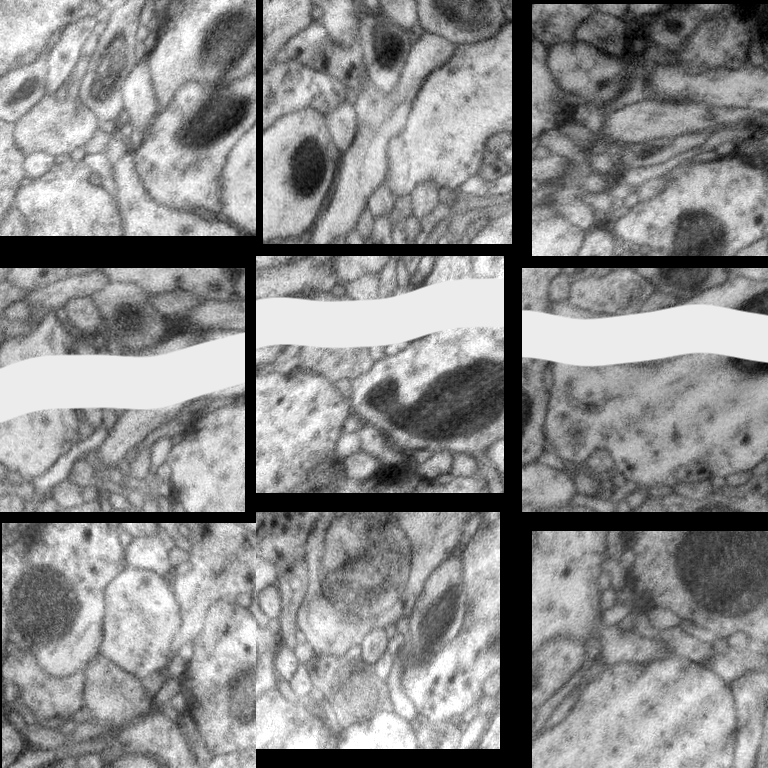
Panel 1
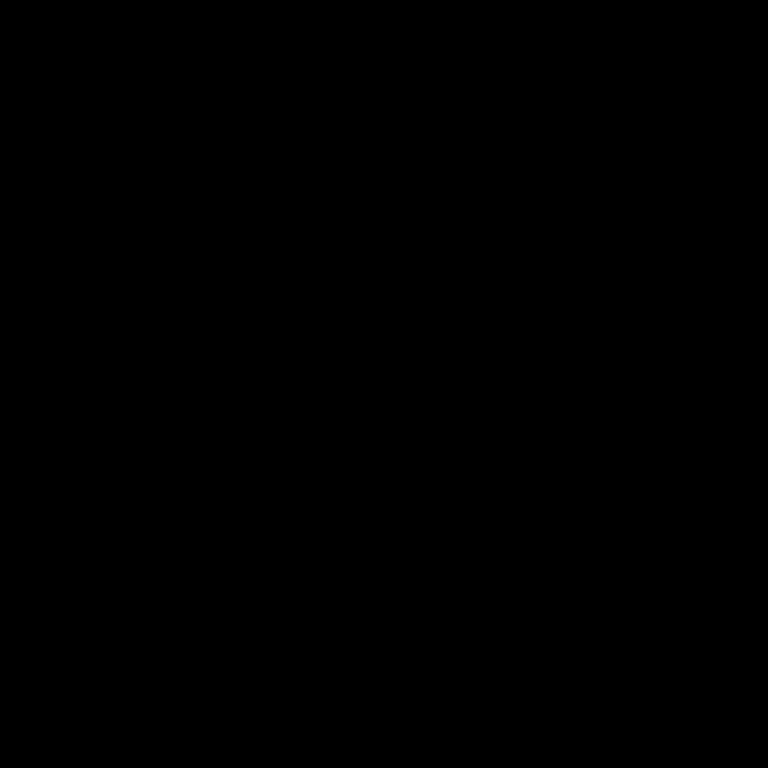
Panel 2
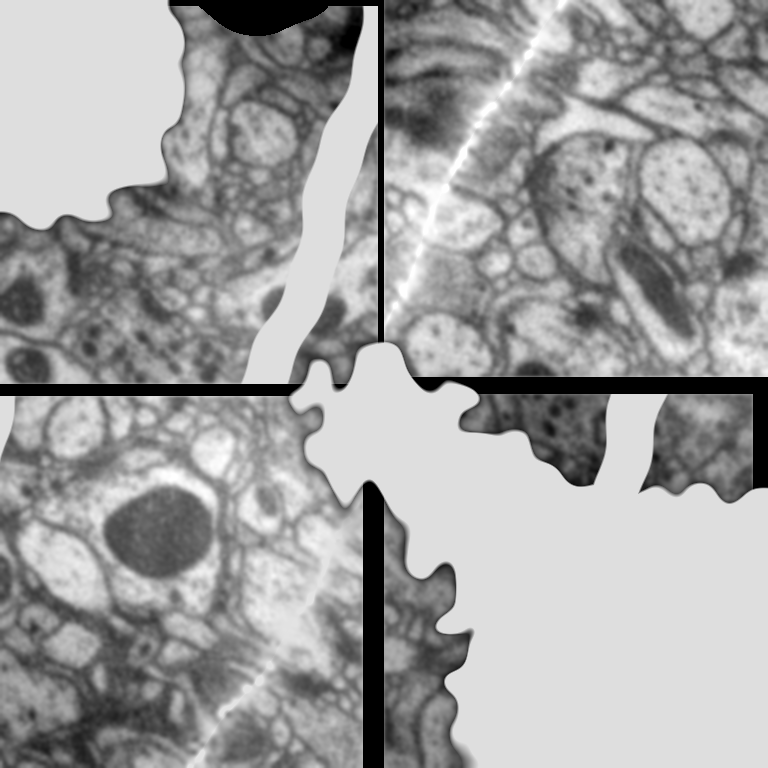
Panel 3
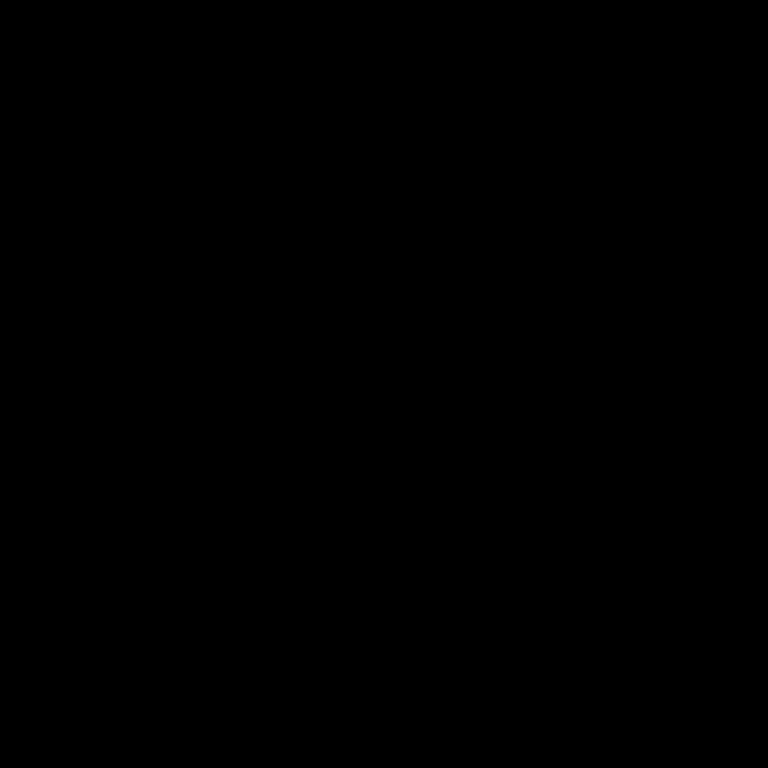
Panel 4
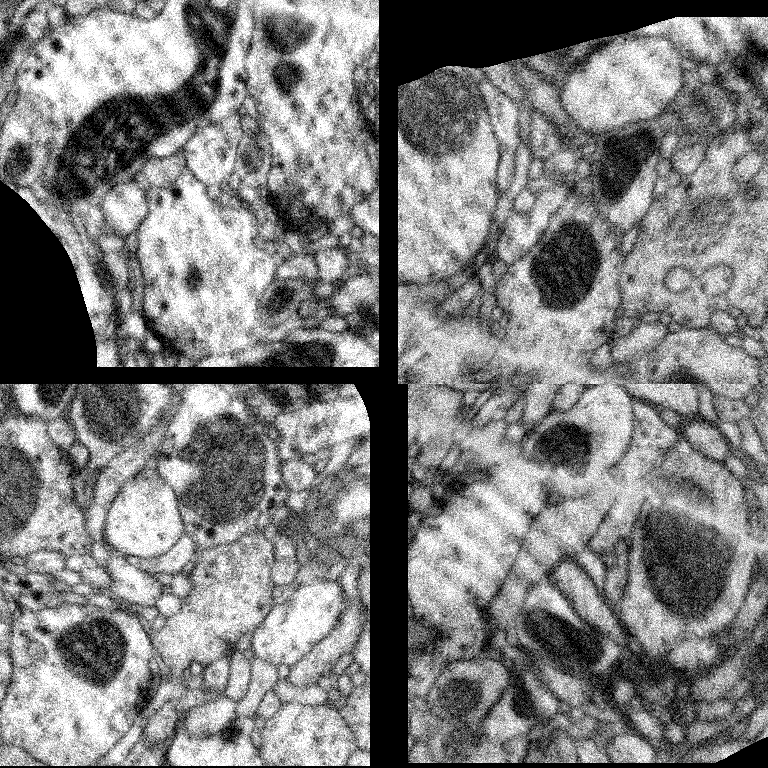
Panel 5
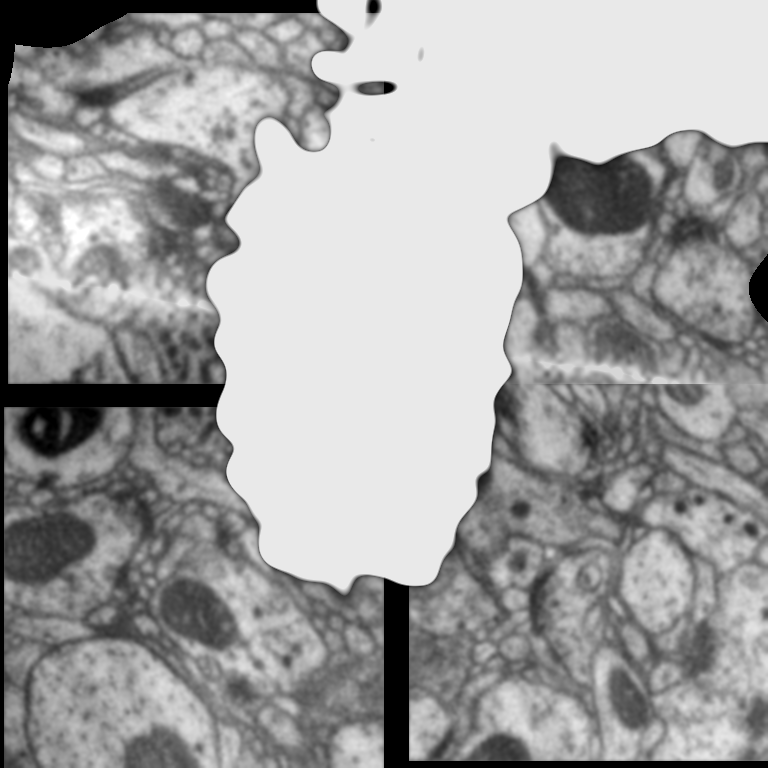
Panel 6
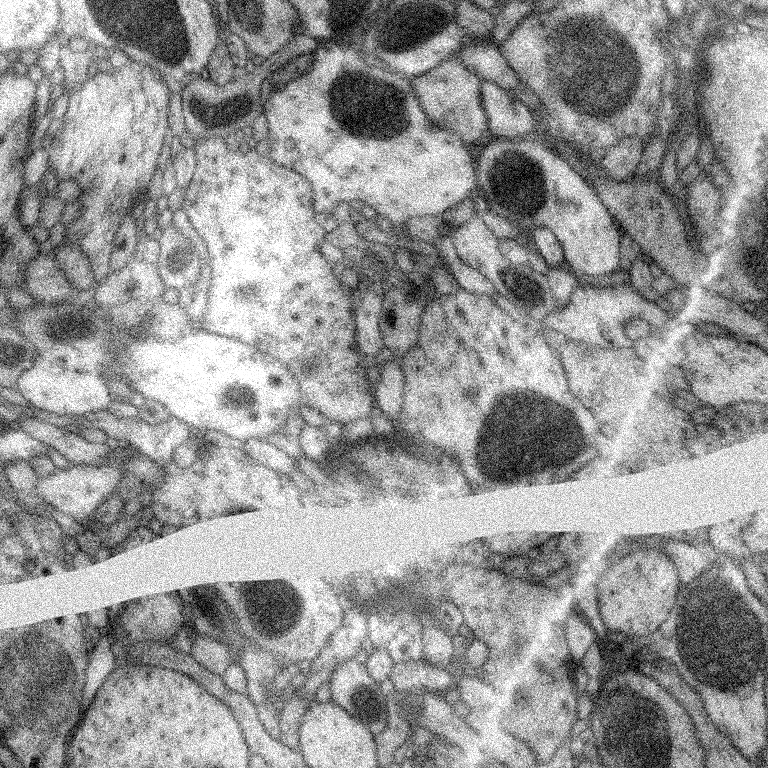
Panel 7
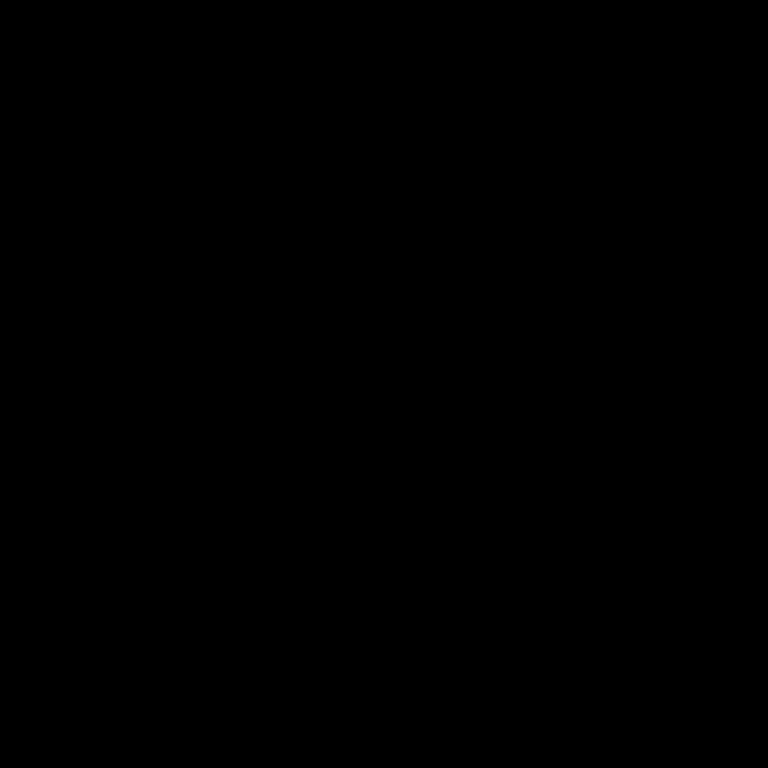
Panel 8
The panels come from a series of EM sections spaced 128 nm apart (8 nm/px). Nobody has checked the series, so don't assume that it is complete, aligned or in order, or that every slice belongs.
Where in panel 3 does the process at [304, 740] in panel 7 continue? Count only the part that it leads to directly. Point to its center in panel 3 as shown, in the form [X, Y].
[448, 357]

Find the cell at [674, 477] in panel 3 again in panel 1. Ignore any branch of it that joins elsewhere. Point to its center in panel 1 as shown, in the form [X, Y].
[537, 484]

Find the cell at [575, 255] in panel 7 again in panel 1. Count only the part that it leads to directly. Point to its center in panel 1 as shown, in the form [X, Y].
[285, 185]

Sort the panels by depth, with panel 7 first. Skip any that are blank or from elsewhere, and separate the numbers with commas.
7, 5, 1, 6, 3

